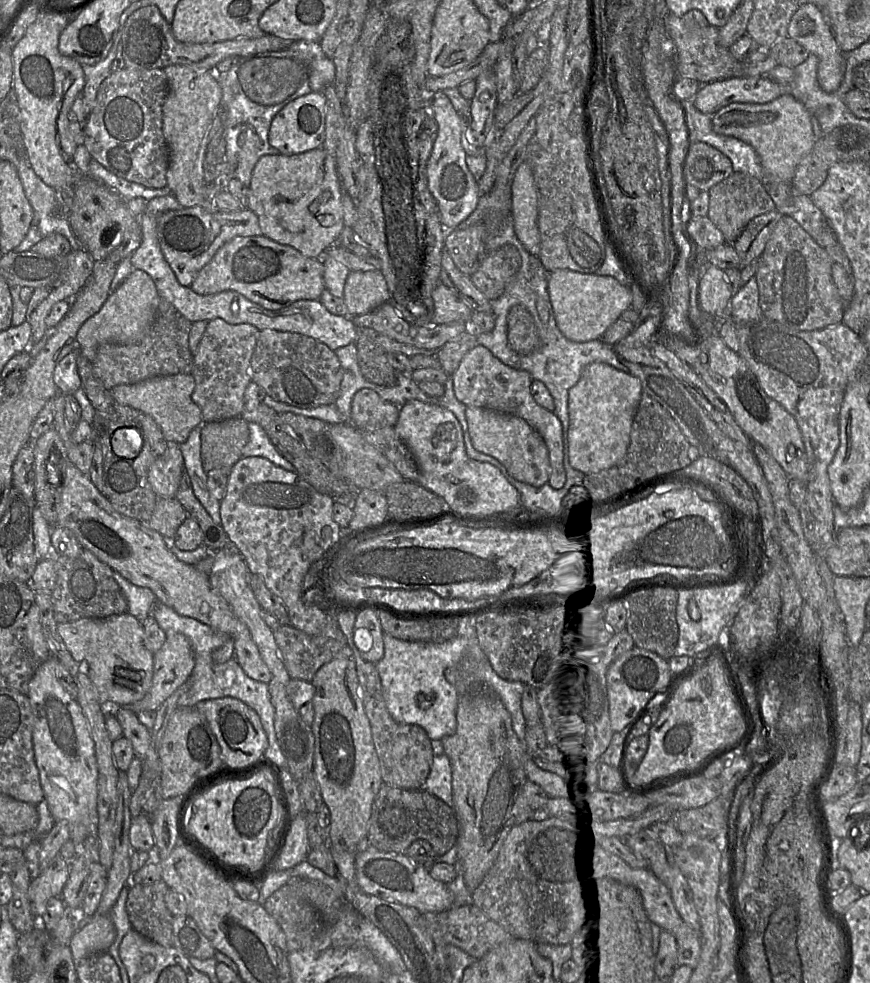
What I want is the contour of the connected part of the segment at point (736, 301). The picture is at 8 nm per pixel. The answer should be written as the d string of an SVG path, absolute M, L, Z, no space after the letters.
M755 276L734 293L731 302L732 319L736 324L756 322L763 318Z

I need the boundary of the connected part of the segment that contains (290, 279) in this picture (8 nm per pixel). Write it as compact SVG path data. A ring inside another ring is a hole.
M238 236L226 242L205 265L190 288L200 295L236 291L267 310L279 310L298 300L318 300L326 289L321 258L310 258L295 248L266 236Z

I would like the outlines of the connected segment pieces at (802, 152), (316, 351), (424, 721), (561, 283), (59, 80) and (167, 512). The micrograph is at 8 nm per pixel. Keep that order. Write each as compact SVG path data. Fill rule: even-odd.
M783 94L768 103L731 103L712 115L712 128L717 134L740 139L754 148L764 171L764 183L790 184L796 167L812 150L816 137L812 113L791 94Z
M265 329L259 332L251 358L251 379L274 400L299 408L334 405L344 370L335 352L311 337Z
M384 633L383 642L384 656L375 667L381 679L383 697L391 717L398 723L422 727L431 740L440 740L455 734L460 696L456 687L446 679L446 673L458 664L468 645L478 643L477 634L476 639L456 635L444 642L410 642ZM421 693L432 700L432 705L425 710L418 705L417 697Z
M557 269L550 272L547 289L556 324L564 337L572 342L601 339L605 331L620 318L625 310L631 307L633 299L630 286L622 285L611 276L583 274L568 269Z
M40 12L36 20L28 27L23 38L12 50L13 89L16 92L20 109L20 126L26 148L26 157L36 175L56 191L68 191L72 188L79 173L75 167L74 155L77 149L69 130L69 112L78 93L85 85L82 65L73 58L62 55L58 49L59 37L71 19L67 16Z
M159 497L148 526L164 539L173 539L178 527L187 517L186 510L175 497Z

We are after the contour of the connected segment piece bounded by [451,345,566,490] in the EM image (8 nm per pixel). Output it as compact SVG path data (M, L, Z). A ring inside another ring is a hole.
M476 345L462 358L458 368L451 375L456 398L467 407L478 407L494 410L519 417L537 431L545 442L550 461L548 484L560 490L566 480L563 465L562 424L551 411L538 405L532 394L531 385L534 379L524 370L518 370L502 363L485 346Z

